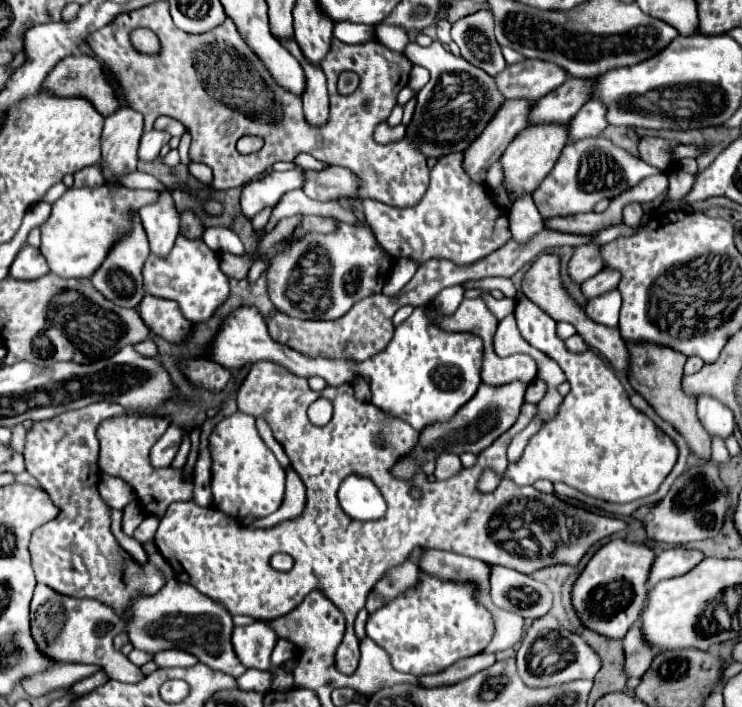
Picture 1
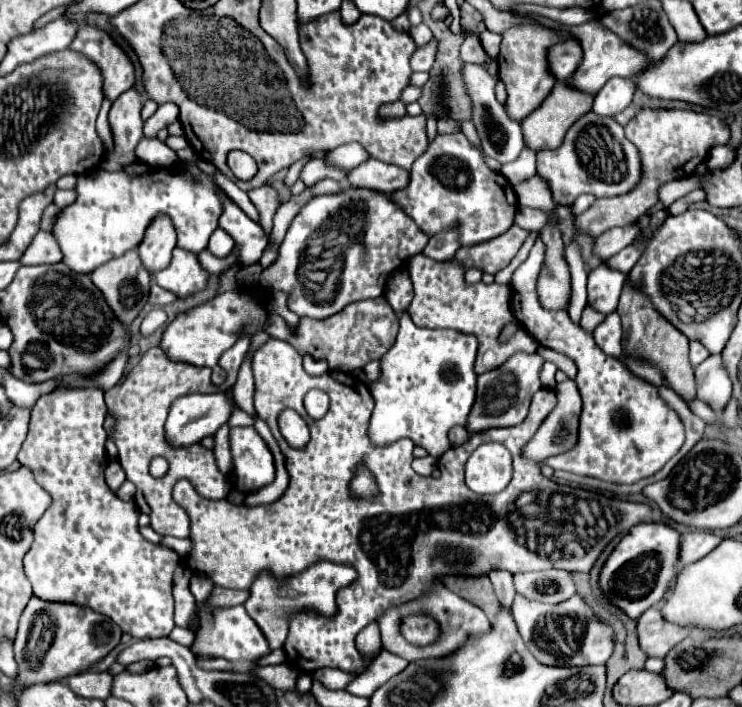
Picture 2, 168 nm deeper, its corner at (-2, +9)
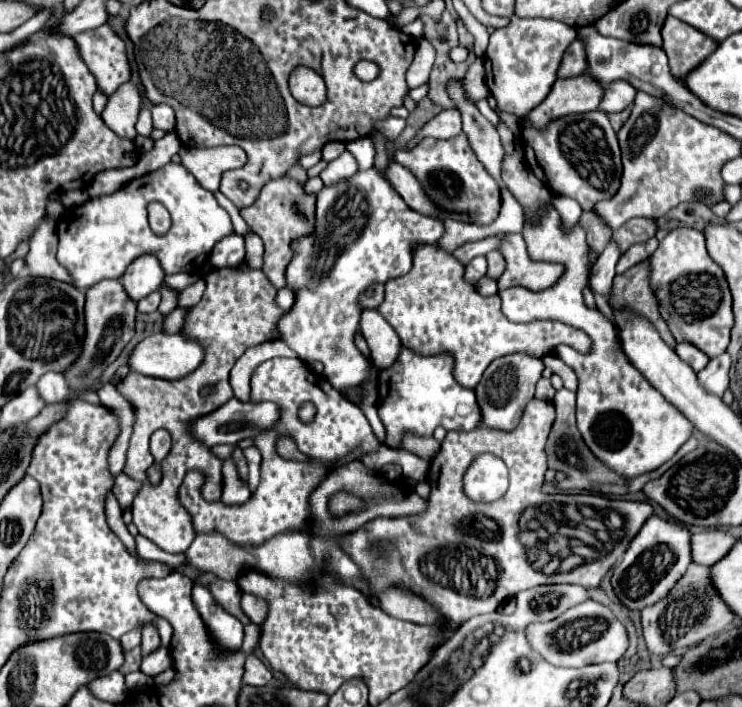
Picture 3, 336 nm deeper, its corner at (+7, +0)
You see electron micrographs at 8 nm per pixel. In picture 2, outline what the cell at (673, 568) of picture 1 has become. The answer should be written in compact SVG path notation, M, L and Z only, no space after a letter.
M693 530L683 536L681 542L681 564L693 564L707 556L711 550L715 550L721 544L723 536L713 534L713 532L703 532L703 530Z

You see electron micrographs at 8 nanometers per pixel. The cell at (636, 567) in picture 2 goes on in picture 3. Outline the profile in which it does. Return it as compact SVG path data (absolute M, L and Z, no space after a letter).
M652 515L628 545L622 563L614 567L610 583L624 607L628 607L630 611L642 611L644 607L662 601L670 593L670 589L680 581L680 577L684 577L690 563L692 557L688 527Z

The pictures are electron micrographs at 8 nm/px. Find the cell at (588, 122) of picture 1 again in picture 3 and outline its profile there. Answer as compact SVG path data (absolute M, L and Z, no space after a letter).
M612 81L604 87L604 97L598 105L598 111L610 115L624 111L636 97L636 89L626 81Z

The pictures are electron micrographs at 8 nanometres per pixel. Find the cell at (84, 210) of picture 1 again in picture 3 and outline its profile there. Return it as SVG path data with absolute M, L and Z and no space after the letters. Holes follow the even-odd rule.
M168 163L162 169L156 169L156 173L146 173L144 177L132 179L116 193L88 199L84 205L80 205L76 209L66 209L58 219L56 259L62 267L68 269L72 283L78 289L88 289L96 281L102 281L102 279L120 279L124 275L126 267L130 265L130 261L142 253L156 253L160 257L160 263L162 263L166 275L180 273L180 271L198 275L204 269L204 265L208 263L214 243L220 241L222 237L226 237L228 233L232 233L230 217L218 205L214 193L202 189L198 185L198 181L192 177L192 173L188 173L180 163ZM152 201L162 203L172 217L172 227L166 235L156 235L148 225L148 205Z

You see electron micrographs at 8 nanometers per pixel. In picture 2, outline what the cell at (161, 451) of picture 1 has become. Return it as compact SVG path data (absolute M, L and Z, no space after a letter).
M187 394L177 398L171 404L169 410L169 418L165 424L167 430L167 442L173 446L189 446L189 444L197 444L207 436L213 436L223 424L229 422L231 414L235 410L235 402L229 394Z

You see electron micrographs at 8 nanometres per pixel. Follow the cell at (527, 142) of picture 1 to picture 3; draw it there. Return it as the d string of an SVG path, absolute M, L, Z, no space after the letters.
M590 75L558 79L548 97L526 115L526 121L534 129L544 129L544 125L560 117L594 111L600 99L602 99L602 85L596 83Z

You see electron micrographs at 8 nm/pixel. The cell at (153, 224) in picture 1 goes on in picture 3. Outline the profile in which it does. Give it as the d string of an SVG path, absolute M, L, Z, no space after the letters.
M144 253L128 265L128 269L126 269L126 273L122 275L120 281L126 289L126 293L134 301L140 301L142 297L150 295L152 291L156 291L162 285L164 269L160 269L160 263L158 263L156 255Z

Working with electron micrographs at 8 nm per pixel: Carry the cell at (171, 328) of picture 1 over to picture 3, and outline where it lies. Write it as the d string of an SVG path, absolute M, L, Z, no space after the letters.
M154 291L148 297L144 297L144 299L138 301L138 311L140 313L154 313L158 309L158 305L160 305L160 293Z

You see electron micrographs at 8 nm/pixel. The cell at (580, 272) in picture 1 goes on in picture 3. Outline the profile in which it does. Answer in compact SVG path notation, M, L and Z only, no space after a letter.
M632 219L614 231L612 241L616 241L620 251L624 253L630 245L648 241L650 237L654 237L654 233L656 233L656 221L654 219Z

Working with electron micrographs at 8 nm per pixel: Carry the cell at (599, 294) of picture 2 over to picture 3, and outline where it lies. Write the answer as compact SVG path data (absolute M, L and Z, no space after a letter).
M608 243L608 247L596 259L596 263L592 267L592 273L590 273L590 279L588 279L588 287L594 293L600 293L604 297L610 293L612 279L616 275L614 265L616 265L618 259L620 259L620 251L618 251L616 243Z

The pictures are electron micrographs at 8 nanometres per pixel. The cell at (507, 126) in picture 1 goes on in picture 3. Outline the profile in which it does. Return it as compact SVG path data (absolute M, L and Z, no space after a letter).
M512 17L510 25L496 29L490 35L490 45L484 55L486 87L496 99L498 109L516 117L526 117L550 93L556 81L556 69L562 53L576 39L576 29L552 19L518 19Z

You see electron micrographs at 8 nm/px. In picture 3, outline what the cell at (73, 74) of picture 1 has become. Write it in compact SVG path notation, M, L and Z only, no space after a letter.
M108 23L76 35L74 43L82 61L98 79L98 89L104 95L112 95L130 79L126 45Z

